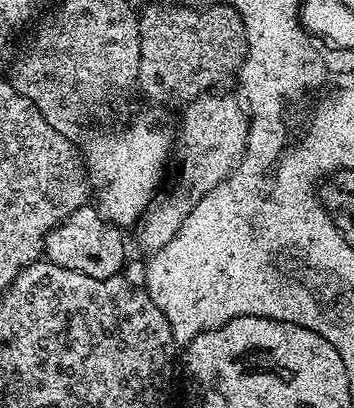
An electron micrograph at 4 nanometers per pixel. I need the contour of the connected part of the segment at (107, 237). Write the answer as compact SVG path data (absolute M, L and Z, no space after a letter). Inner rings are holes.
M88 205L75 211L64 223L59 223L45 237L43 252L46 262L53 265L61 265L61 269L73 269L77 273L85 273L85 277L97 277L98 279L114 279L120 274L123 262L127 259L127 243L123 240L124 232L110 223L98 206Z

